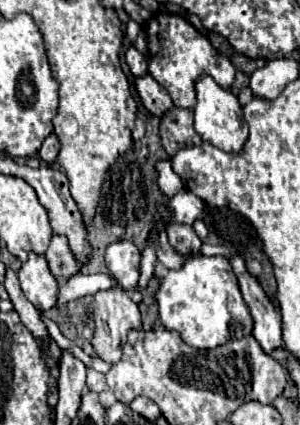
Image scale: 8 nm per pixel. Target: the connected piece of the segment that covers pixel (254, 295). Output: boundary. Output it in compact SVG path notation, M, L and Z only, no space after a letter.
M237 251L229 257L229 263L233 267L233 273L237 275L241 295L253 317L253 337L259 341L265 353L271 353L271 349L283 343L281 341L281 313L273 307L273 303L261 289L259 281L247 273L245 261Z

